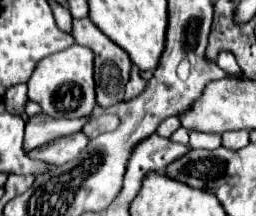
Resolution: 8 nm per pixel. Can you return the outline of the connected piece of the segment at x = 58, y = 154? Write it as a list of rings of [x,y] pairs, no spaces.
[[[75,132],[71,136],[57,138],[41,146],[41,160],[45,160],[51,166],[61,166],[65,162],[75,160],[75,156],[79,156],[79,152],[87,146],[87,142],[89,140],[83,132]]]

